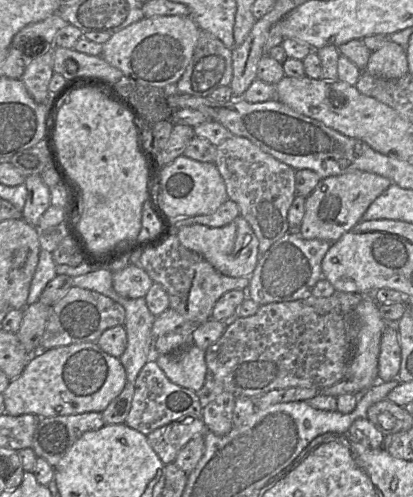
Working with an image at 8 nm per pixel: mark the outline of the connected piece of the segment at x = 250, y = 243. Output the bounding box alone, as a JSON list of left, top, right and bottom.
[177,215,259,278]

